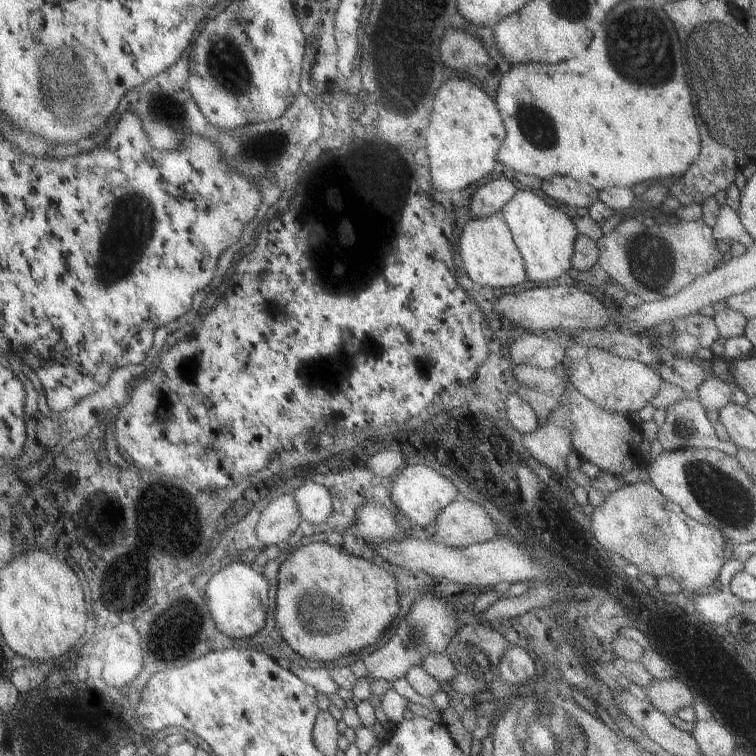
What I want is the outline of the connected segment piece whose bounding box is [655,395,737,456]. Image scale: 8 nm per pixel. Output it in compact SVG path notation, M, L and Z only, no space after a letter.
M684 396L665 408L665 418L657 427L655 440L663 450L713 449L735 456L737 447L717 438L705 413L695 397Z

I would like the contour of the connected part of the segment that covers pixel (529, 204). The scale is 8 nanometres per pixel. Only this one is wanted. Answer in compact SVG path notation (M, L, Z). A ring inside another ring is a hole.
M519 187L500 208L511 240L521 255L526 280L549 282L567 272L573 254L573 242L578 235L574 229L571 213L553 208L531 189Z

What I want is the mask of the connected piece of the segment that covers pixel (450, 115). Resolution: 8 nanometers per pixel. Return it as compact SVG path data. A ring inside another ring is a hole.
M459 74L459 78L443 82L433 98L425 152L431 184L441 192L464 190L482 180L493 169L496 151L504 137L503 122L494 100L473 82L475 78L463 80L463 74Z

